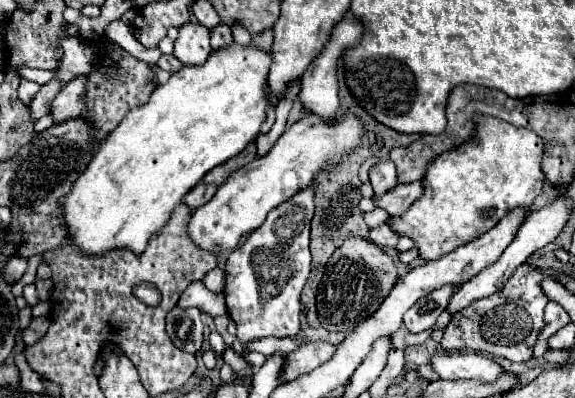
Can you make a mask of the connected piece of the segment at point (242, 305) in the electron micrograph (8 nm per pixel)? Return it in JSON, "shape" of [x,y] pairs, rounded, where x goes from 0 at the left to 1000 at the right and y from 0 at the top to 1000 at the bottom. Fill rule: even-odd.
{"shape":[[[548,465],[517,480],[510,500],[468,530],[461,560],[409,626],[391,671],[395,791],[412,817],[412,852],[433,862],[454,847],[513,847],[523,832],[523,726],[541,686],[537,580],[548,535]]]}

